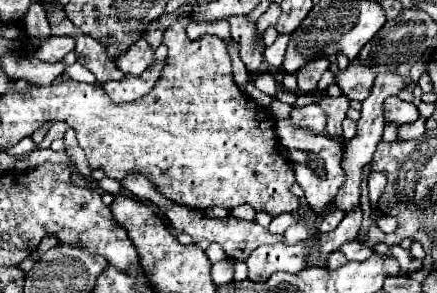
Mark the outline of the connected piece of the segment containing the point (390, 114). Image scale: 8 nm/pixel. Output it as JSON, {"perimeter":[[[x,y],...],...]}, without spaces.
{"perimeter":[[[389,96],[389,100],[385,100],[385,118],[389,122],[405,124],[405,122],[415,122],[419,118],[419,112],[413,102],[405,102],[397,96]]]}

